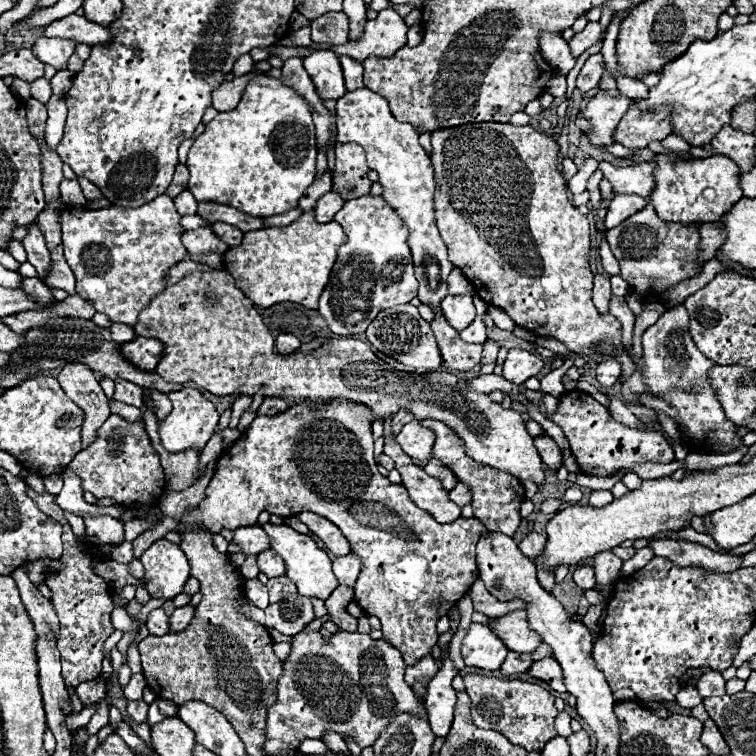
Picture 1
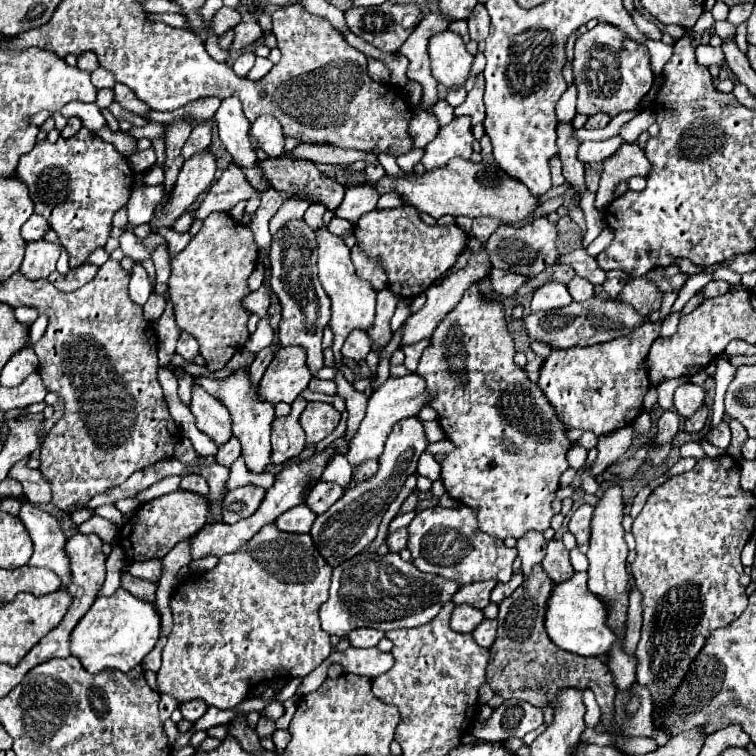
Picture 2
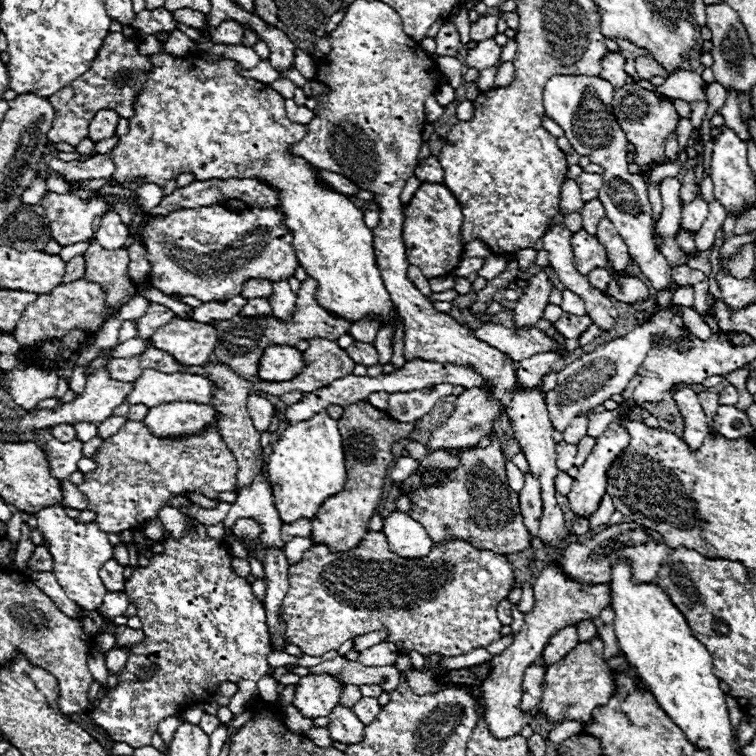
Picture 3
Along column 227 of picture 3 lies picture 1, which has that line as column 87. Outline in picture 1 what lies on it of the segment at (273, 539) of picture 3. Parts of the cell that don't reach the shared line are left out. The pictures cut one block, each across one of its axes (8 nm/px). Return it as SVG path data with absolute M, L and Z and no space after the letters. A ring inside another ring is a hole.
M84 516L88 536L102 544L120 544L124 540L124 522L112 516Z

